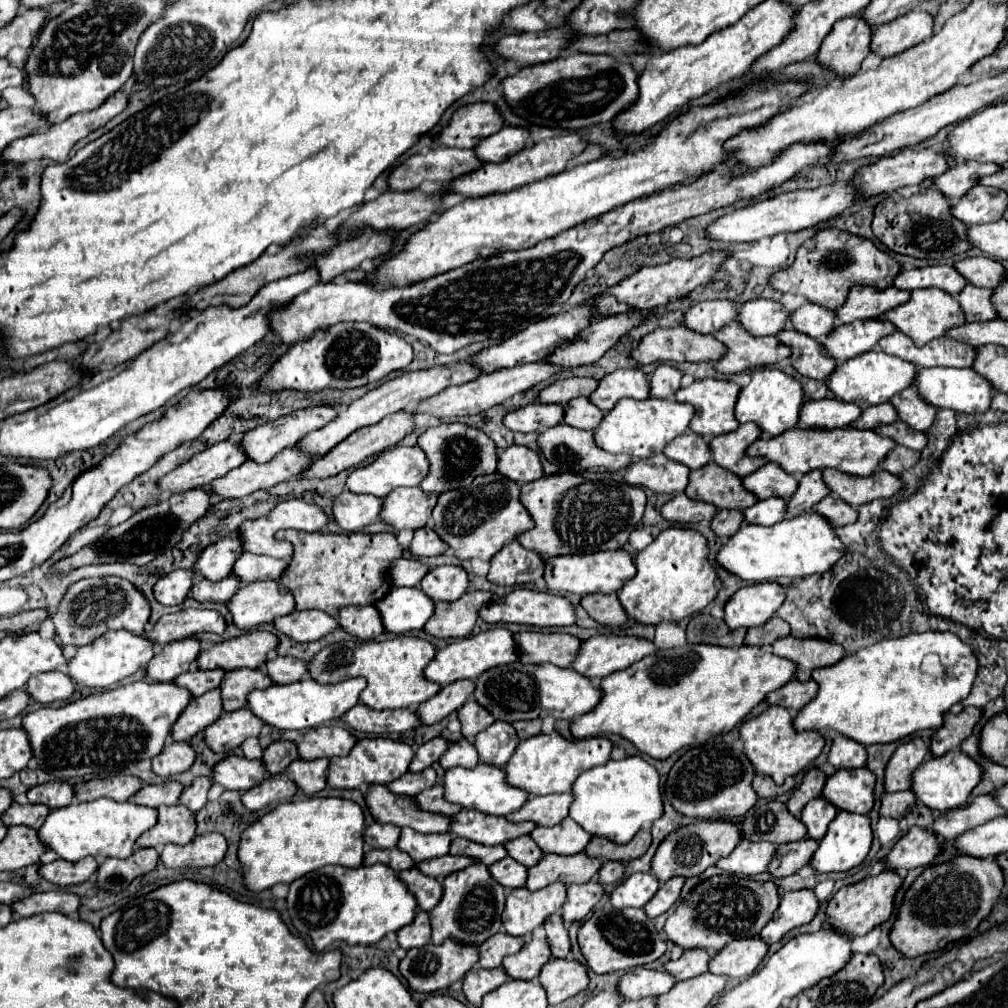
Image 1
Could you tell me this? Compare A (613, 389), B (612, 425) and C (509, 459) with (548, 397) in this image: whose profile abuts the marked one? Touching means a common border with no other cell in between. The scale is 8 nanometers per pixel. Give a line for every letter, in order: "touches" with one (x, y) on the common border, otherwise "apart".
A: touches (593, 389)
B: apart
C: apart

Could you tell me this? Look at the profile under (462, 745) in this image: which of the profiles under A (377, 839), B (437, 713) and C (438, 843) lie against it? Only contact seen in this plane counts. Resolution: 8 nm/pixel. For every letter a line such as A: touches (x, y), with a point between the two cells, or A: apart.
A: apart
B: apart
C: apart

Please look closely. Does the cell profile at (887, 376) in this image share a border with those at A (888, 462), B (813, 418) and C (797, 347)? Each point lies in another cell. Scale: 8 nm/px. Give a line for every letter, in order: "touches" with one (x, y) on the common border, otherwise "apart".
A: apart
B: touches (848, 402)
C: touches (830, 372)

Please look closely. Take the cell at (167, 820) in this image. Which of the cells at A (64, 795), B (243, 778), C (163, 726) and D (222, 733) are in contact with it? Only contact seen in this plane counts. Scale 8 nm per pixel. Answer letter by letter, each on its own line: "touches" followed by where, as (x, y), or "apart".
A: apart
B: apart
C: apart
D: apart

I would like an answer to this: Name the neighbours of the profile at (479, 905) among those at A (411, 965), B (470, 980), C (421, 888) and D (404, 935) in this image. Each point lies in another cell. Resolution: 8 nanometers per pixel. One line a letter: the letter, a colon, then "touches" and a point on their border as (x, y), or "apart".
A: touches (454, 941)
B: apart
C: touches (439, 897)
D: touches (430, 927)

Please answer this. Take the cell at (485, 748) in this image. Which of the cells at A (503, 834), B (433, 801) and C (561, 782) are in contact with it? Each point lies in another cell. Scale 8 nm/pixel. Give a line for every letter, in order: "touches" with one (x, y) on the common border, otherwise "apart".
A: apart
B: apart
C: touches (511, 755)

